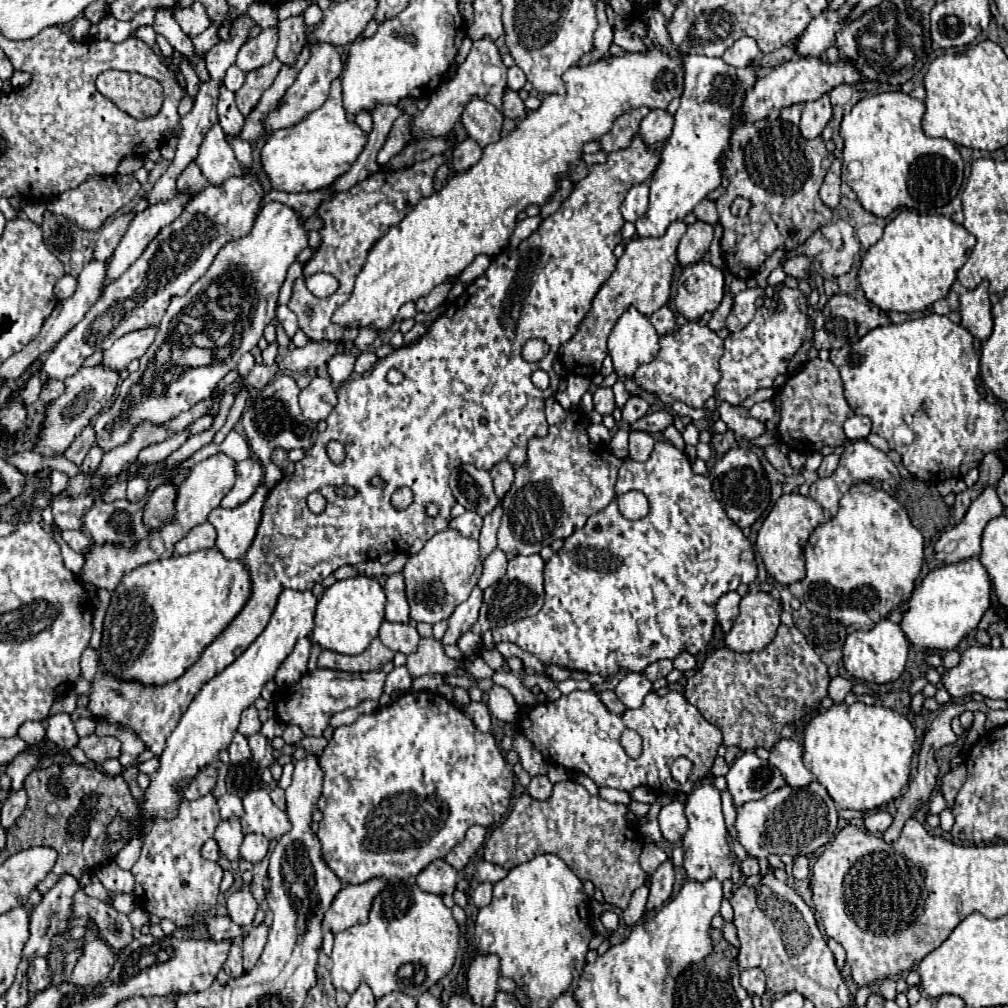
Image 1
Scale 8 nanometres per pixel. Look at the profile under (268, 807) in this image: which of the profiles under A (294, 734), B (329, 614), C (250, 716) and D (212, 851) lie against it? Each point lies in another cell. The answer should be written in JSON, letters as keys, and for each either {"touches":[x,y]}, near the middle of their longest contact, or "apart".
{"A":"apart","B":"apart","C":"apart","D":"apart"}

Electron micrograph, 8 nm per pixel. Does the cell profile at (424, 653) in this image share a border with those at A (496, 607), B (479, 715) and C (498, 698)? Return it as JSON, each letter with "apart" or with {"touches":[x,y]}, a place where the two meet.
{"A":"apart","B":"apart","C":"apart"}

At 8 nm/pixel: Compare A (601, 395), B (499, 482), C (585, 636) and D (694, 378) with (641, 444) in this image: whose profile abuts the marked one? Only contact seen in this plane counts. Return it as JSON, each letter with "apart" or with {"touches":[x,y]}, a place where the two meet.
{"A":"apart","B":"apart","C":{"touches":[648,457]},"D":"apart"}

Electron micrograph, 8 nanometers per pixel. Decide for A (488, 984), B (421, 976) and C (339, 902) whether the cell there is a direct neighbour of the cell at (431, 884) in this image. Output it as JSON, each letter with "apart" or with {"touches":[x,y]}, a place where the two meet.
{"A":"apart","B":{"touches":[425,890]},"C":"apart"}

